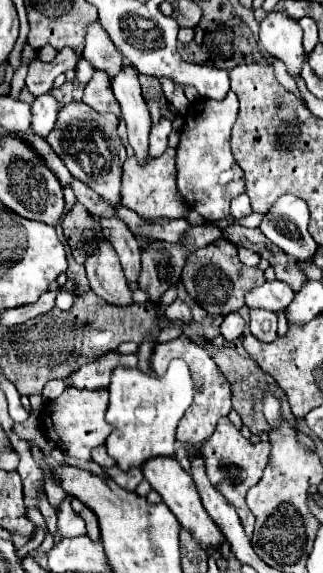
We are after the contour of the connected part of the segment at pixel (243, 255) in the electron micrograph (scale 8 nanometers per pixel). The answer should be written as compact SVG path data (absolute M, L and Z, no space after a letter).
M243 246L238 248L238 257L247 266L257 266L259 264L259 254L249 250L249 248L243 248Z

